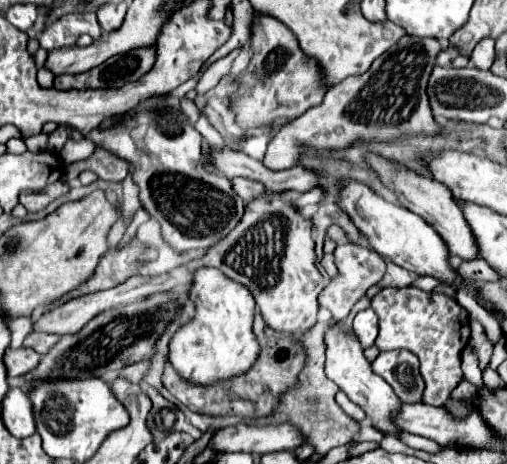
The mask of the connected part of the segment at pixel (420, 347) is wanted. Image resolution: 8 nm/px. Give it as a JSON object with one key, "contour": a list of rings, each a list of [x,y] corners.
{"contour":[[[414,286],[380,290],[372,298],[372,310],[378,314],[378,320],[380,320],[380,334],[376,338],[376,346],[380,350],[406,348],[406,350],[414,352],[418,356],[418,360],[420,360],[420,374],[422,374],[424,384],[426,384],[424,394],[422,394],[422,402],[430,404],[430,406],[444,406],[448,402],[448,398],[450,398],[450,392],[462,380],[460,352],[468,344],[468,336],[470,336],[470,326],[468,326],[470,320],[468,320],[466,310],[454,298],[448,298],[444,294],[424,292],[424,290],[414,288]]]}

